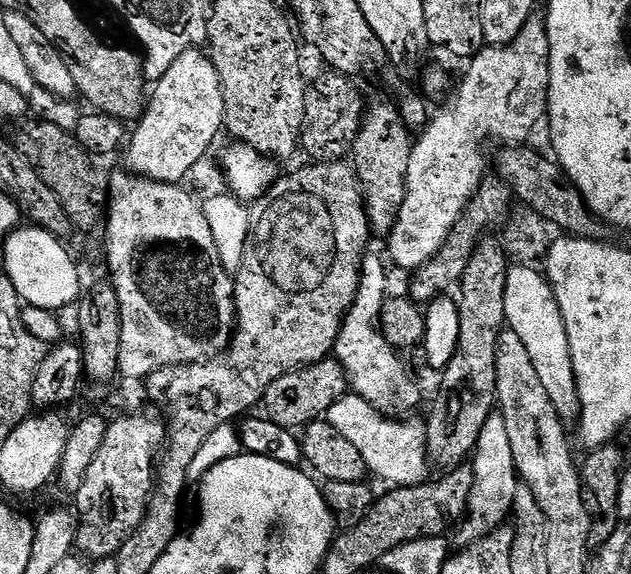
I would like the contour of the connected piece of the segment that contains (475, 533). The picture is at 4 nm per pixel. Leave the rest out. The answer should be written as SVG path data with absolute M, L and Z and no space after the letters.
M492 414L485 422L485 427L481 429L481 438L477 438L470 466L473 470L473 490L467 499L465 519L454 533L454 543L459 543L459 546L475 544L494 532L506 521L503 520L506 516L512 515L515 506L521 477L513 462L513 445L509 442L509 430L502 414Z

